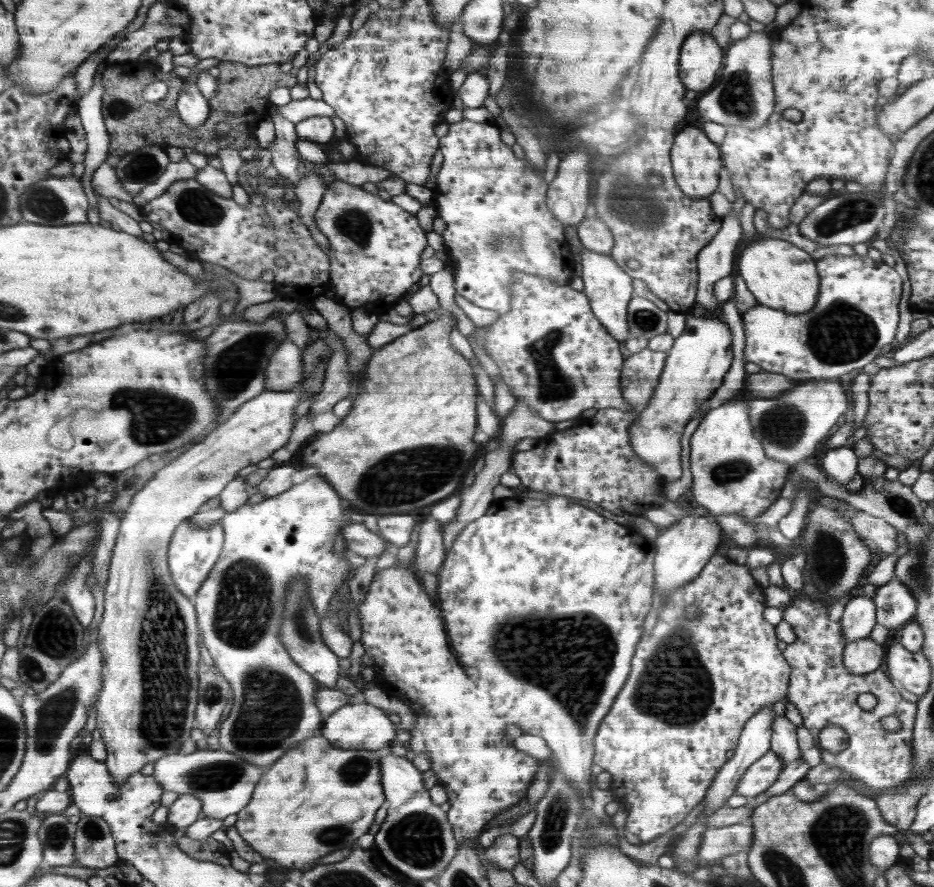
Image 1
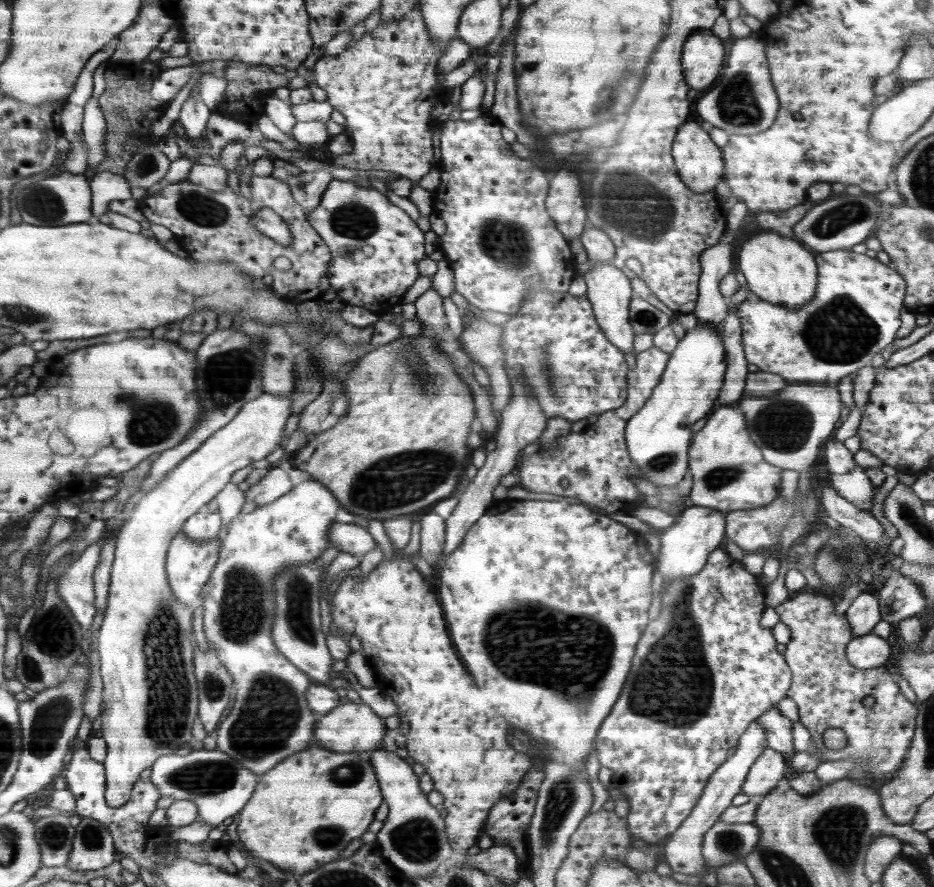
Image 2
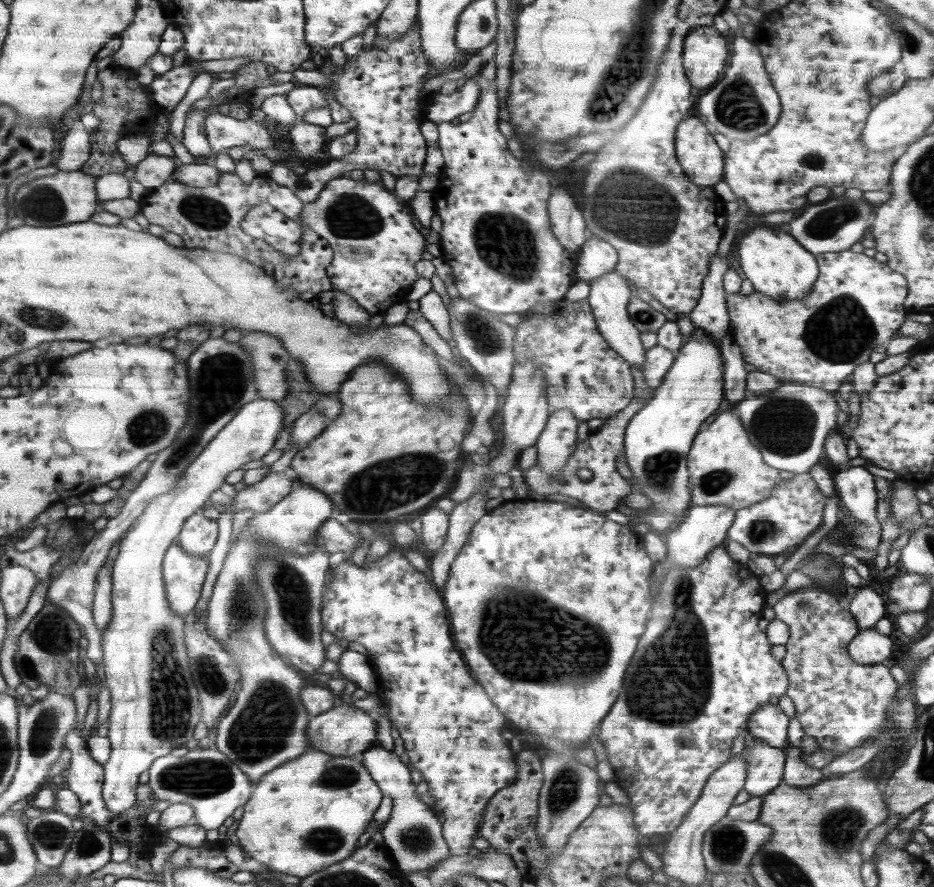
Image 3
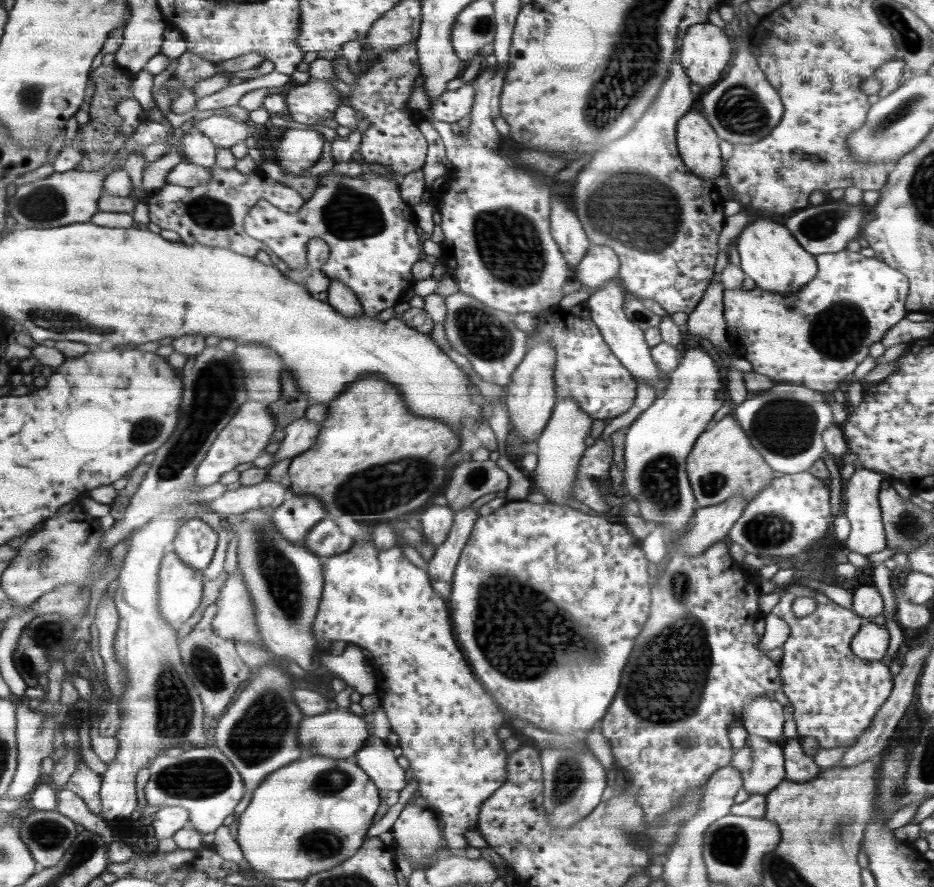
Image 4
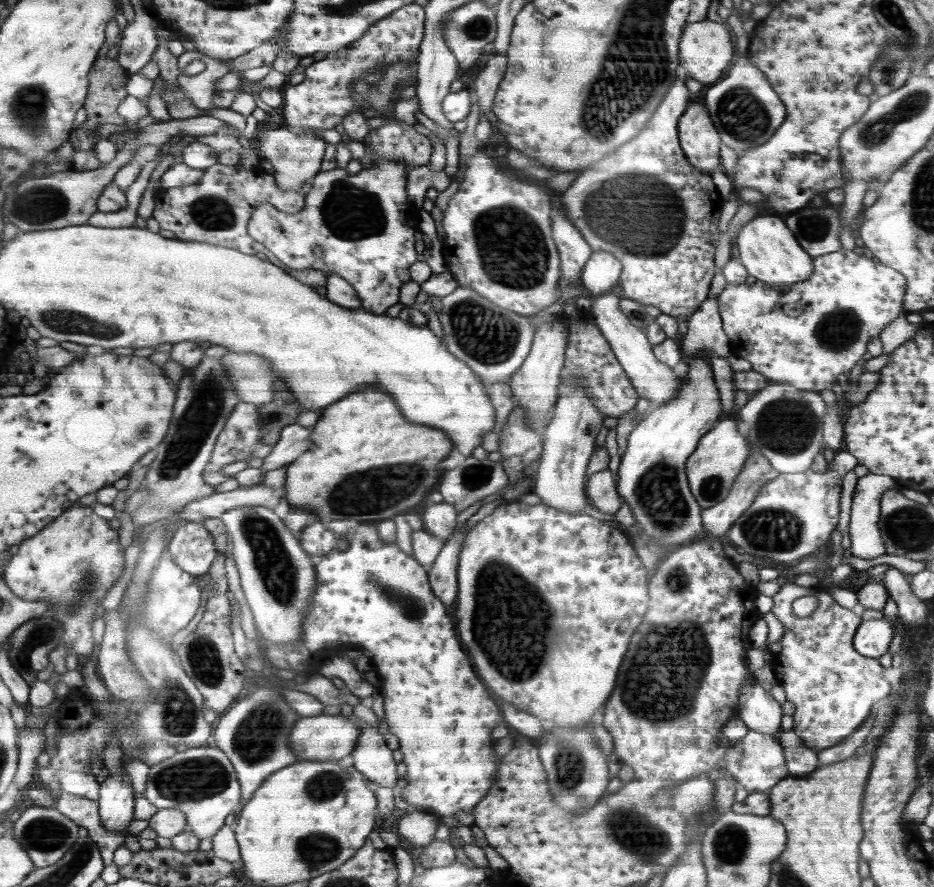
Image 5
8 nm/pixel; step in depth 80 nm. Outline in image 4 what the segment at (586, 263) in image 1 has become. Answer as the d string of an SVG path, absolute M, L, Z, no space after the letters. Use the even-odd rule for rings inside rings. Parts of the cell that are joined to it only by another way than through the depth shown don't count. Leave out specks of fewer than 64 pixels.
M613 278L599 286L596 291L587 299L587 304L592 310L593 320L597 327L604 335L606 344L617 355L618 361L630 370L634 377L638 378L638 383L646 383L652 387L656 387L662 381L661 372L658 372L658 366L654 364L652 349L645 340L645 331L638 328L633 321L625 315L624 304L628 298L626 288L622 281Z

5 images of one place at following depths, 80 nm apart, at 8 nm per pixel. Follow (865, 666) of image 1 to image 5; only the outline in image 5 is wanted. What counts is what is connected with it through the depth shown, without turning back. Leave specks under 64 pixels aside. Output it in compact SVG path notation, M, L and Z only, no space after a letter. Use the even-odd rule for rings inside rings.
M883 618L866 620L856 632L853 647L862 656L878 659L888 652L895 626Z

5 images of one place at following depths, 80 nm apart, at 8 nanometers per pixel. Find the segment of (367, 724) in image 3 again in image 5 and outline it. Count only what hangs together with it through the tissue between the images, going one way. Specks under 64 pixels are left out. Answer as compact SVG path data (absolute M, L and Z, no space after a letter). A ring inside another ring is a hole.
M320 713L316 716L311 717L300 717L300 720L297 720L296 726L294 726L293 730L290 731L289 738L288 738L288 745L290 748L293 749L293 753L297 756L298 760L332 760L332 761L339 761L340 758L344 758L344 756L348 756L353 750L354 747L357 746L357 740L360 738L360 726L356 724L356 722L352 722L352 719L358 719L354 718L354 715L352 715L350 718L343 717L341 714L339 715L328 715Z

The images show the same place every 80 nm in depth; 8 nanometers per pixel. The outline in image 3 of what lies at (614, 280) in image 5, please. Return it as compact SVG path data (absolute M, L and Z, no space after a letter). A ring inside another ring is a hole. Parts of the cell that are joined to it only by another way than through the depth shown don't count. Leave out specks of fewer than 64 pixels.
M597 236L590 237L581 248L581 253L576 268L577 277L587 283L615 270L619 259L617 250Z

